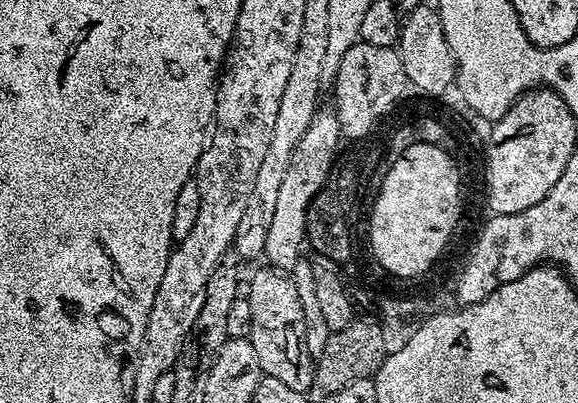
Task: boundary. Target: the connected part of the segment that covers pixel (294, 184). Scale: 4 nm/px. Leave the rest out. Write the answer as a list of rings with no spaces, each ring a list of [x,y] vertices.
[[[334,110],[316,111],[305,137],[301,137],[289,161],[289,169],[285,172],[285,182],[281,185],[277,205],[274,206],[273,221],[270,222],[269,233],[266,234],[262,258],[268,259],[271,262],[268,264],[274,270],[290,272],[291,268],[297,265],[297,261],[304,258],[307,243],[307,210],[313,197],[327,184],[332,167],[337,162],[335,150],[338,149],[339,143],[341,144],[339,122]]]

